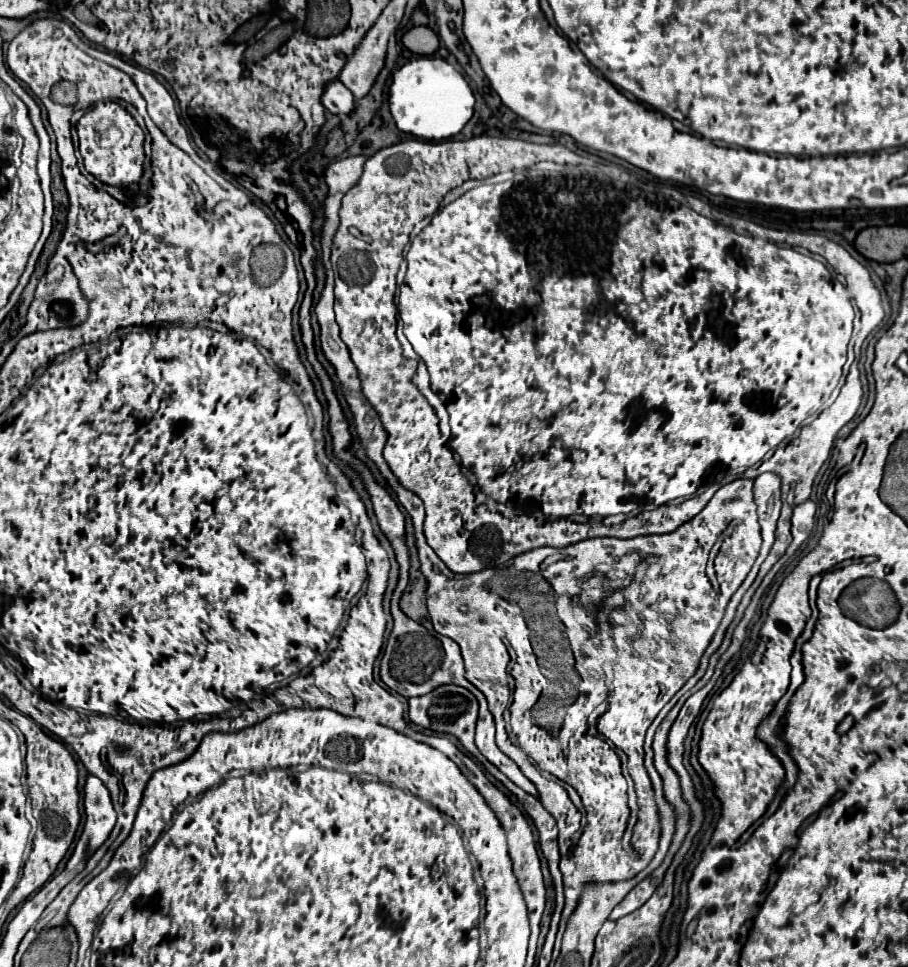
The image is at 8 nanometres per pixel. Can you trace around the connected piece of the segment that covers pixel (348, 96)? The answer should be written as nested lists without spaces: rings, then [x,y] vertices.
[[[331,80],[325,84],[321,94],[321,104],[337,116],[345,116],[355,108],[353,94],[339,80]]]

